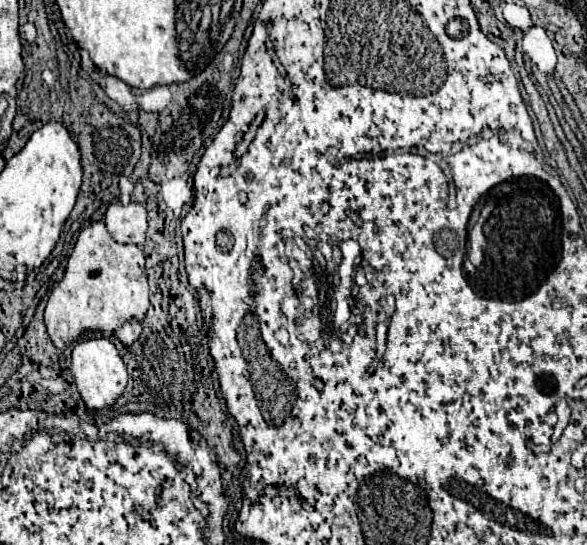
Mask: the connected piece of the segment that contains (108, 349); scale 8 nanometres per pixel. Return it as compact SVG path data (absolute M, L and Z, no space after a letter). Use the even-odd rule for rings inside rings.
M106 336L78 340L72 350L70 370L74 376L76 388L84 400L86 408L90 408L90 410L102 410L102 408L114 406L114 402L120 398L120 394L126 390L126 384L128 384L126 366L122 362L116 346Z

